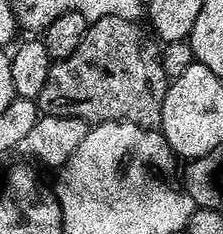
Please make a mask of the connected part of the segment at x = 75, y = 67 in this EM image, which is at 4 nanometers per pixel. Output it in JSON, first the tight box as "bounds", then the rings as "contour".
{"bounds":[36,16,170,128],"contour":[[[114,16],[92,21],[75,54],[50,63],[47,83],[36,98],[38,113],[83,118],[90,125],[122,120],[144,128],[157,128],[170,79],[163,70],[158,41],[141,26]]]}

